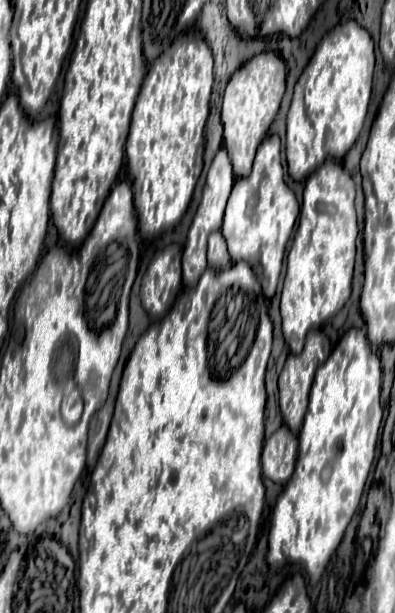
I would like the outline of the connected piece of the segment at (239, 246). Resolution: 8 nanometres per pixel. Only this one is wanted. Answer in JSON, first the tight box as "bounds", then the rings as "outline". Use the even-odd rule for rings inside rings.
{"bounds":[222,134,298,298],"outline":[[[276,134],[268,136],[256,152],[252,174],[248,178],[236,180],[222,224],[222,234],[226,238],[232,262],[248,262],[254,268],[266,298],[272,298],[276,292],[286,244],[294,232],[298,214],[298,200],[284,182],[284,170],[280,162],[280,138]],[[250,208],[254,208],[254,214],[250,214]]]}

